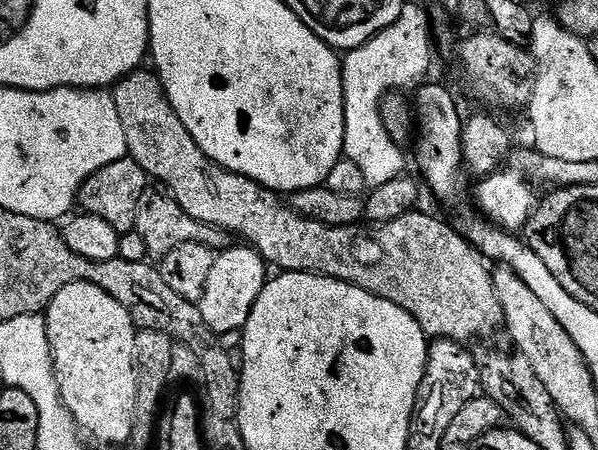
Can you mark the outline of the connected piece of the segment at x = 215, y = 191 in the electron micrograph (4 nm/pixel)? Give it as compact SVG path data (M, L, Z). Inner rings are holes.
M139 67L133 73L129 73L127 77L123 77L117 85L113 86L112 96L116 103L116 111L120 111L120 123L124 127L124 139L126 140L126 152L128 156L140 163L140 167L144 167L147 178L154 177L159 186L170 196L176 199L176 203L180 203L180 207L184 207L184 211L188 211L188 215L192 215L192 219L196 219L200 223L208 223L217 229L224 229L231 235L239 233L243 242L249 243L253 248L258 250L258 254L264 258L271 266L279 265L279 270L288 273L314 273L318 277L334 277L338 281L346 281L350 285L360 287L364 291L368 291L372 295L376 295L380 299L388 299L388 303L396 303L396 307L400 307L404 311L408 311L408 315L412 315L412 319L416 319L416 323L420 323L420 327L426 332L427 338L430 339L448 339L449 341L460 341L463 343L474 343L479 339L490 339L497 329L503 328L502 308L500 307L500 299L496 299L496 291L494 290L494 274L491 266L487 264L481 253L470 244L465 236L462 237L449 225L446 221L441 221L438 217L429 217L426 213L418 213L419 211L411 211L400 215L400 219L392 219L388 223L378 225L377 227L366 227L370 229L362 229L361 224L345 225L344 227L336 227L335 225L325 225L324 223L316 223L312 219L302 217L273 189L266 189L260 183L256 183L252 179L248 179L239 173L228 171L224 167L220 167L212 159L208 159L208 155L204 155L204 151L200 151L200 147L196 143L196 139L192 139L192 135L188 135L188 127L184 127L184 123L180 123L180 115L176 115L176 111L172 107L172 103L168 103L168 95L164 91L164 87L160 83L157 73L146 67Z

